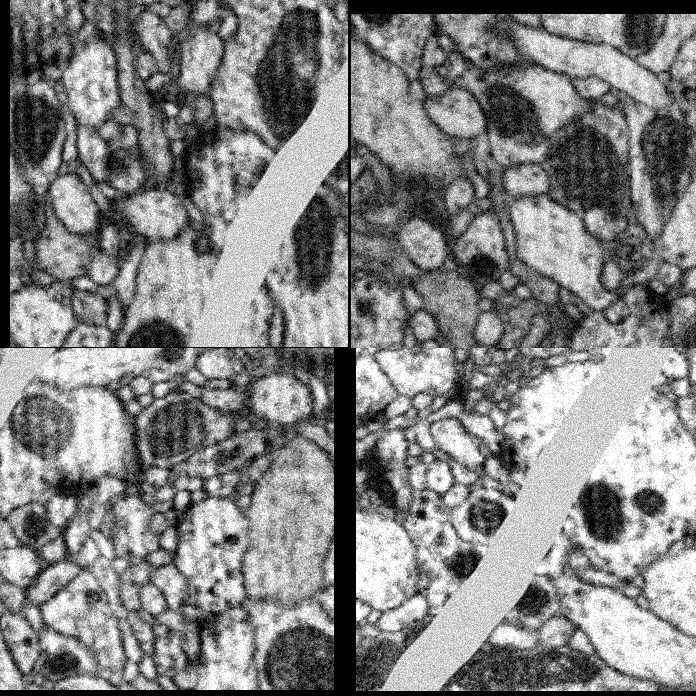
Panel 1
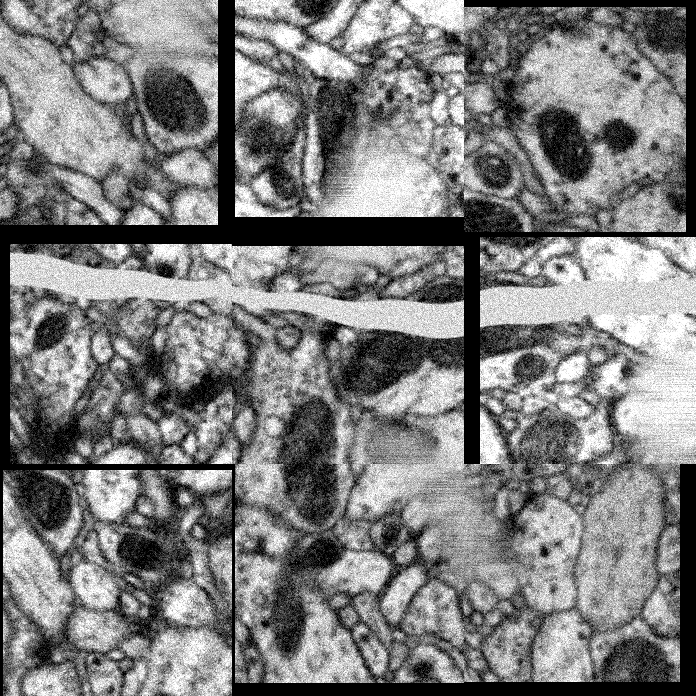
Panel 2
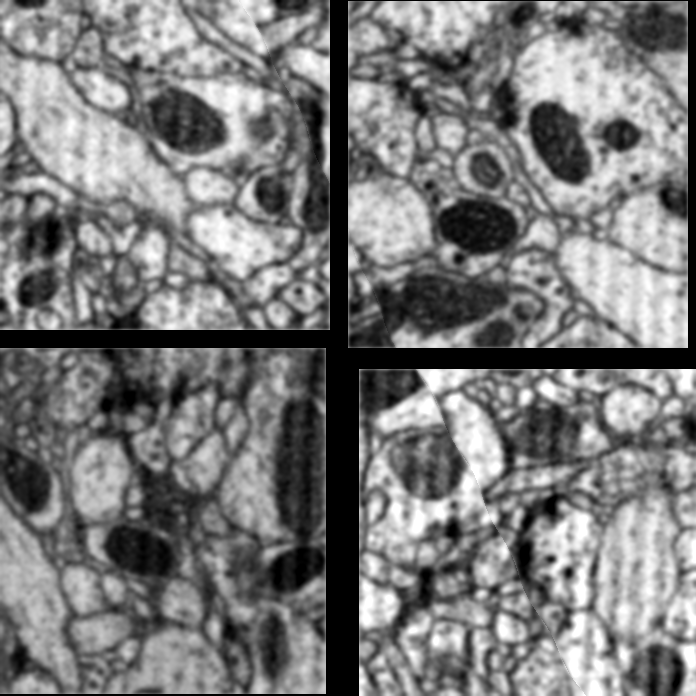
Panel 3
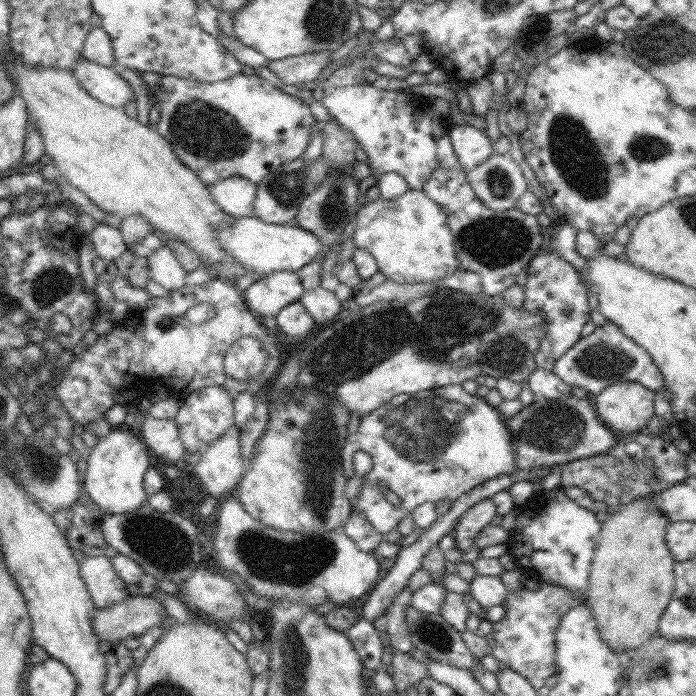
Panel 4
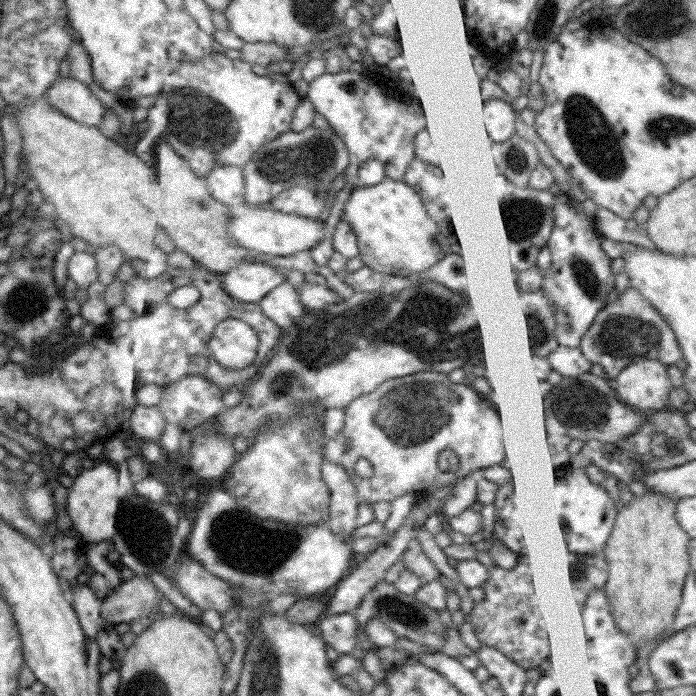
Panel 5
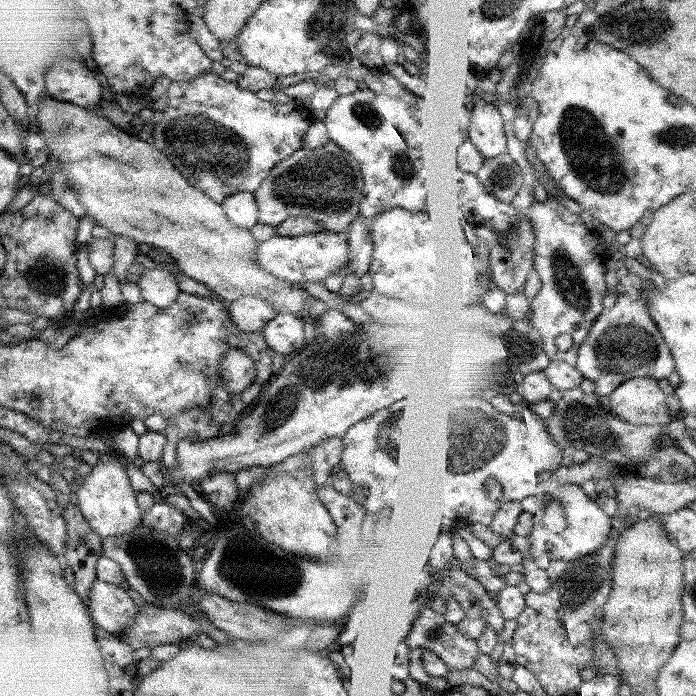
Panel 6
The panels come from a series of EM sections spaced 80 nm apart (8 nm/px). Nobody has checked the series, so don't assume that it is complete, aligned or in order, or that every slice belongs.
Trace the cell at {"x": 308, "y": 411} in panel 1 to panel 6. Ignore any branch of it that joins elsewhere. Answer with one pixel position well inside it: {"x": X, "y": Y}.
{"x": 639, "y": 401}

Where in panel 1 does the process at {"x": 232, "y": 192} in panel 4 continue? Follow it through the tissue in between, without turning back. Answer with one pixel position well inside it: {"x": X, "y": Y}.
{"x": 524, "y": 181}

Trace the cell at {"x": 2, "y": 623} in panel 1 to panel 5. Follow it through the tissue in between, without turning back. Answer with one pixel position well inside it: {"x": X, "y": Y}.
{"x": 340, "y": 631}

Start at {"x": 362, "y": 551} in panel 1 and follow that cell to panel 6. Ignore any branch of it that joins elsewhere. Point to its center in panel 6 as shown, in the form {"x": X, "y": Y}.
{"x": 412, "y": 261}

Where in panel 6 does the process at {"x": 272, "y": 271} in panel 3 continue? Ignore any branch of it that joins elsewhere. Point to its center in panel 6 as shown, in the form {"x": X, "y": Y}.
{"x": 249, "y": 314}

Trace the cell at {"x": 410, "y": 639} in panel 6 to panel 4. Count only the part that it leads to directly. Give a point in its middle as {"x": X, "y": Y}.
{"x": 432, "y": 635}

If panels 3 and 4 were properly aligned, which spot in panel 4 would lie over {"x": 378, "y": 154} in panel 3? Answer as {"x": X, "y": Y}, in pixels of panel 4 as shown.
{"x": 394, "y": 168}

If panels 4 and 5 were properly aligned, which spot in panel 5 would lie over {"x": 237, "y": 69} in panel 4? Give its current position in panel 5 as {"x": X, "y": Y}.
{"x": 221, "y": 53}

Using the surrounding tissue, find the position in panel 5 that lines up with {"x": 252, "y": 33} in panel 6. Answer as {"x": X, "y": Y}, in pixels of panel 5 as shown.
{"x": 246, "y": 8}

